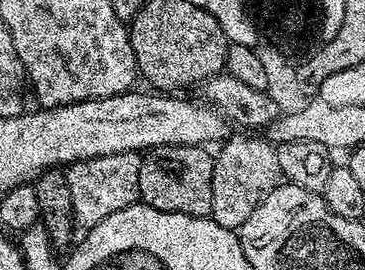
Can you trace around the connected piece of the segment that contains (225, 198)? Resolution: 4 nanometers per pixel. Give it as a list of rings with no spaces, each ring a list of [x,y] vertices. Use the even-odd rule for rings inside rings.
[[[259,136],[247,137],[251,138],[231,139],[232,137],[230,137],[220,147],[222,150],[216,151],[213,159],[213,175],[211,176],[211,208],[213,213],[211,217],[213,221],[218,222],[223,228],[234,232],[240,231],[241,225],[247,220],[247,216],[251,216],[251,212],[255,212],[257,205],[282,181],[277,146],[264,137],[261,137],[262,139],[255,138]]]

